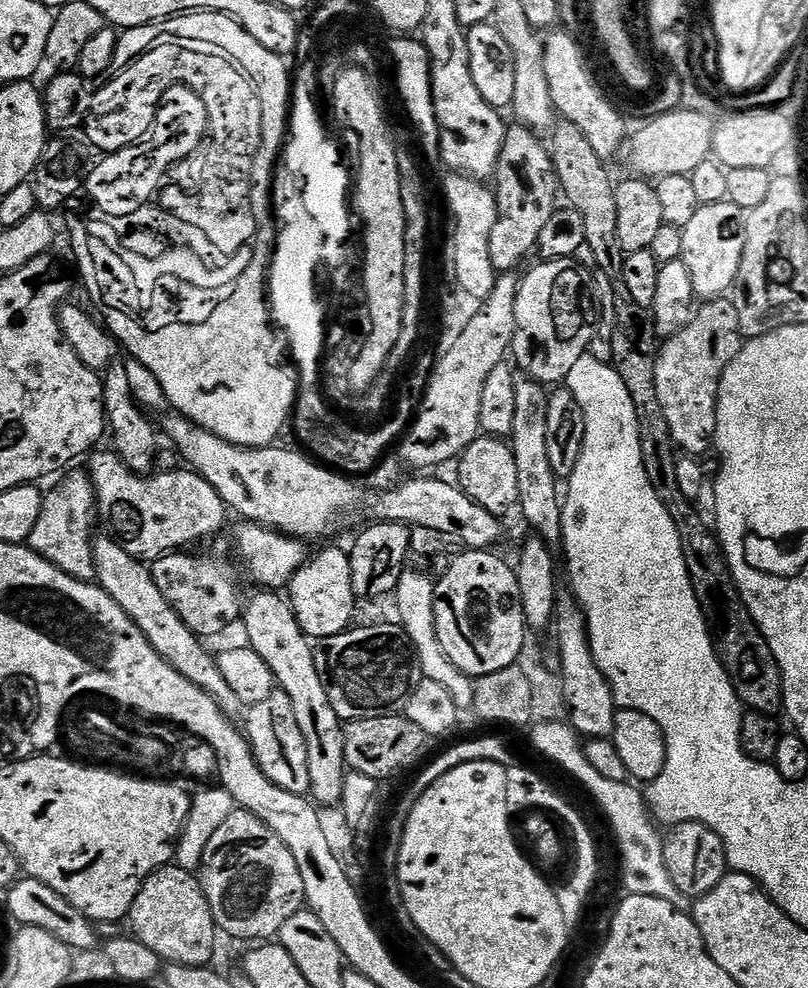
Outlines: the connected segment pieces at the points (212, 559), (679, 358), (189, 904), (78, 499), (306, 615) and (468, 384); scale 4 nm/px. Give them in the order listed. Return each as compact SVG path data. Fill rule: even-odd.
M191 551L170 552L151 561L153 580L182 622L199 638L224 632L242 616L242 596L236 593L236 576L224 556L191 556Z
M731 299L709 300L693 315L689 324L676 336L669 336L663 341L661 350L656 355L654 366L654 386L658 386L658 402L666 414L666 423L674 438L677 449L693 458L704 458L713 451L716 442L716 415L718 414L718 386L726 366L742 347L740 335L740 315Z
M175 863L148 875L130 906L126 920L132 923L131 935L150 946L161 961L200 968L213 963L218 929L210 914L206 894L202 894L199 879L184 868L177 868Z
M87 471L71 472L63 477L65 480L57 488L47 489L42 514L38 514L38 523L34 526L34 534L30 534L27 547L75 580L92 582L96 580L92 549L92 523L97 523L98 520L96 487L93 486L91 475Z
M328 548L325 552L318 553L317 556L315 553L292 579L291 592L290 603L305 636L323 642L340 632L347 632L349 628L353 627L354 620L352 620L352 615L356 612L358 597L352 581L352 562L349 553L345 549L343 552L340 548Z
M519 271L499 273L493 292L483 301L462 338L450 353L439 357L429 377L422 408L419 407L414 423L399 445L400 458L406 465L416 470L428 470L453 459L452 464L481 435L479 410L483 387L490 372L502 363L512 347L516 333L516 295L521 279Z

